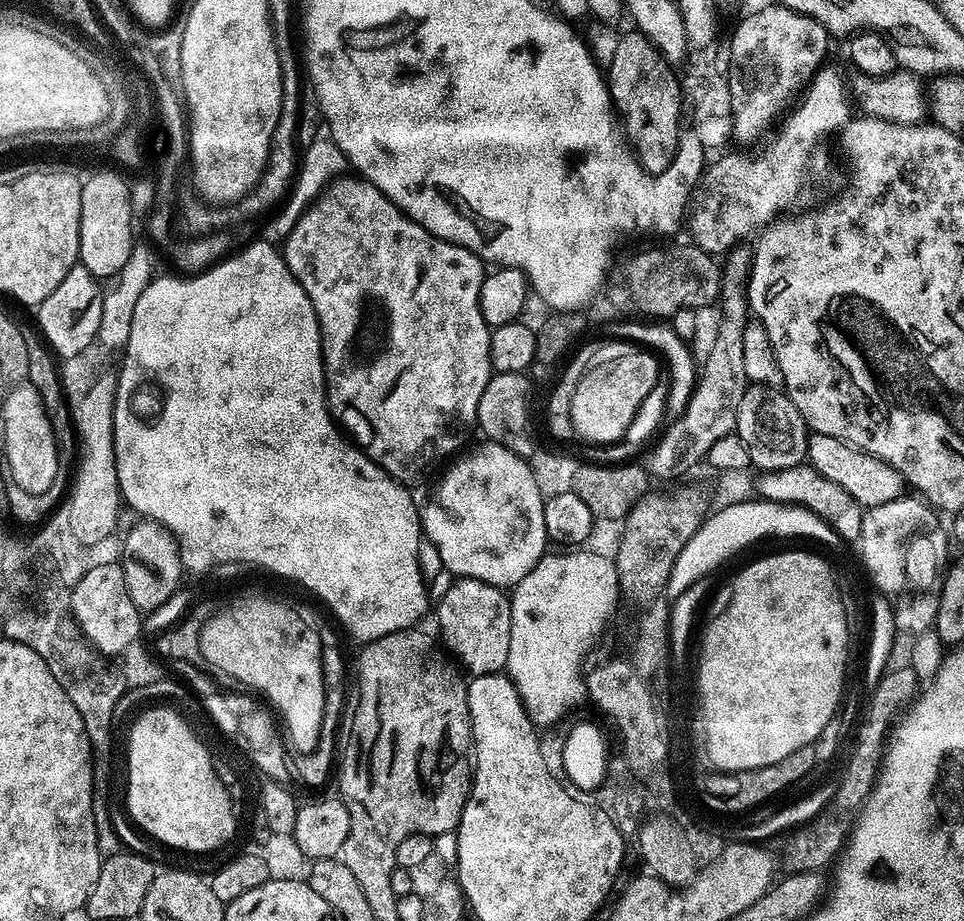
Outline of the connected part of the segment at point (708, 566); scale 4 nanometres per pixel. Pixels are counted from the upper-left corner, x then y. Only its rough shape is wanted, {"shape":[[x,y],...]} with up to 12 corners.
{"shape":[[753,498],[705,515],[663,595],[674,601],[763,536],[841,547],[796,504]]}

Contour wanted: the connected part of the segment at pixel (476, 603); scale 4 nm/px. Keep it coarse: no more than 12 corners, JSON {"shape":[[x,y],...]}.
{"shape":[[478,579],[439,597],[445,649],[472,676],[508,665],[511,599]]}

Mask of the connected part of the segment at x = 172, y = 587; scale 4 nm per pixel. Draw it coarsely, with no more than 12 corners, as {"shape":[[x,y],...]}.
{"shape":[[136,522],[118,563],[141,614],[160,608],[182,577],[165,528]]}

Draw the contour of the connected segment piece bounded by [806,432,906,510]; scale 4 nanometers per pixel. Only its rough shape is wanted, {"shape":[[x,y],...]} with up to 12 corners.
{"shape":[[812,432],[806,460],[865,510],[900,498],[891,466]]}

